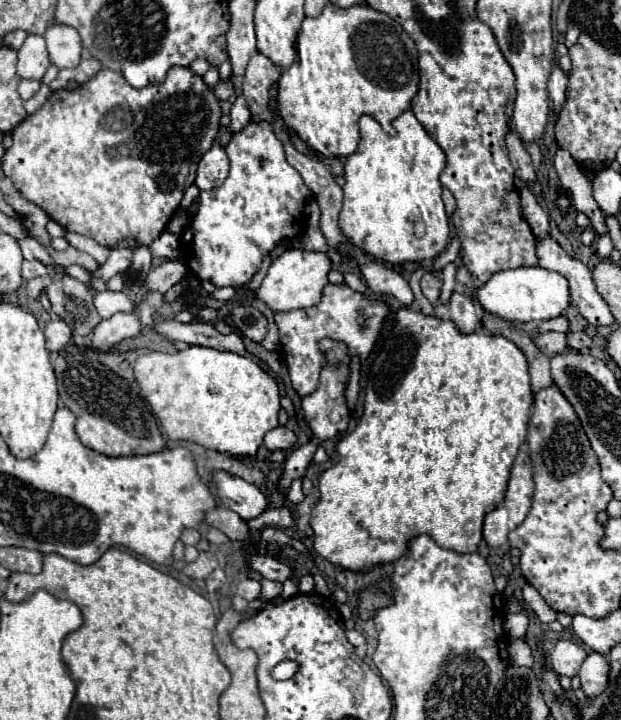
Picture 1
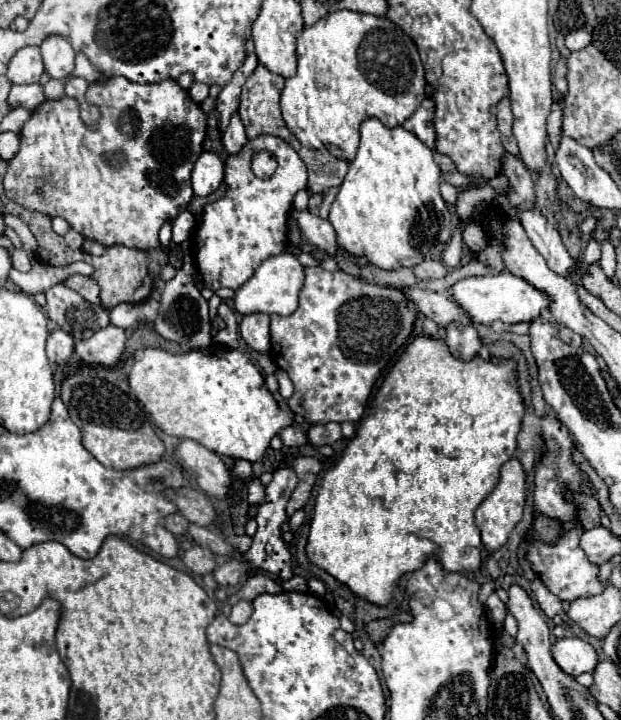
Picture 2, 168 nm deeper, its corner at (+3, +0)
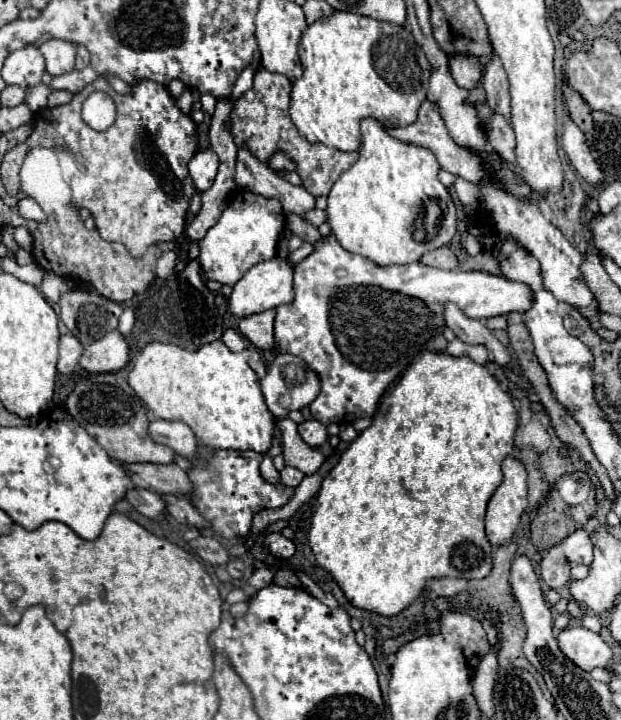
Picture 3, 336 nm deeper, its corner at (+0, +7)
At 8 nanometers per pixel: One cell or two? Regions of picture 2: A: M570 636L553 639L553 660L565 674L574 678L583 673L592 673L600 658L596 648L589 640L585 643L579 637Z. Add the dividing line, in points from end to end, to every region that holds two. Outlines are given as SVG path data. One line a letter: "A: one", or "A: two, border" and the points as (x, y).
A: one

